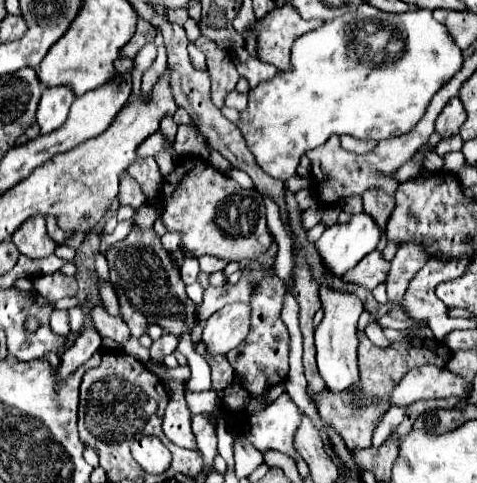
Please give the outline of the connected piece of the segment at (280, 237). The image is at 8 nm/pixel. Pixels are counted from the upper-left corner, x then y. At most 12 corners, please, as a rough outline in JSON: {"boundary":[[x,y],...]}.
{"boundary":[[265,197],[269,229],[279,245],[273,263],[275,275],[281,275],[291,287],[293,249],[291,239],[279,219],[277,205]]}

